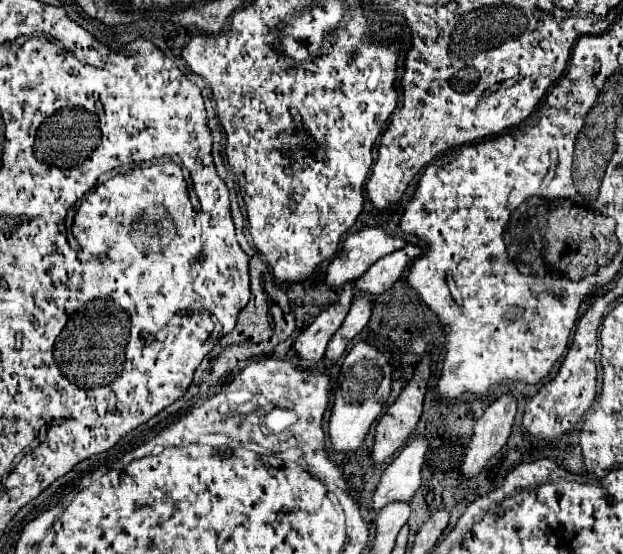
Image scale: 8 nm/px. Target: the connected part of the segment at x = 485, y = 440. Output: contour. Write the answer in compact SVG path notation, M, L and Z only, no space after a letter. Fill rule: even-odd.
M502 394L486 408L482 418L474 426L472 440L458 470L460 478L474 478L486 466L486 462L500 452L512 432L514 416L516 400L510 394Z

